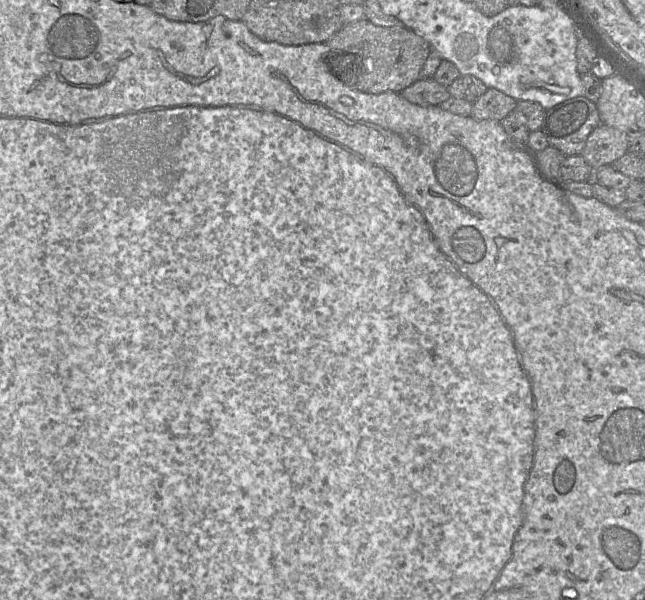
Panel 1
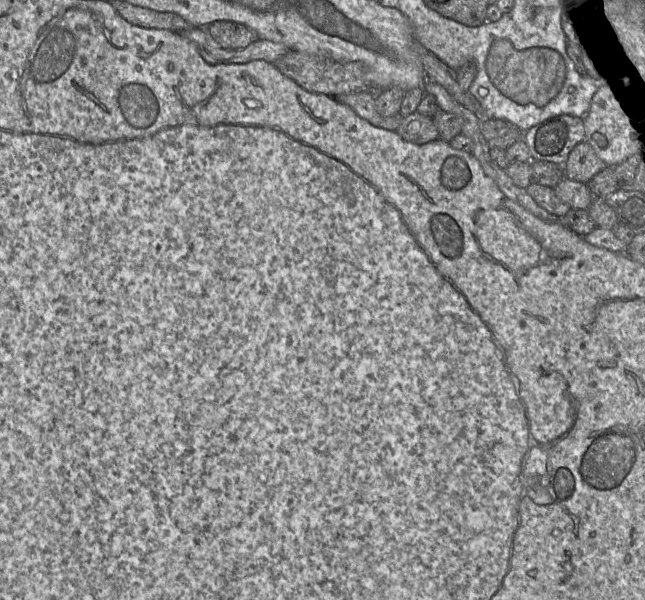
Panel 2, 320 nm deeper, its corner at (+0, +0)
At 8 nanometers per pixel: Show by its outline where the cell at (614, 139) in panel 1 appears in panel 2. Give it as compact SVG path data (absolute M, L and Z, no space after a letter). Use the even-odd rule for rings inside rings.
M586 141L578 143L563 165L565 177L588 183L598 172L605 169L607 165L601 160Z

